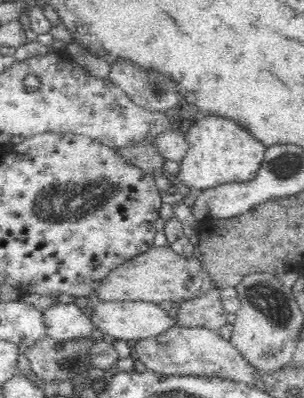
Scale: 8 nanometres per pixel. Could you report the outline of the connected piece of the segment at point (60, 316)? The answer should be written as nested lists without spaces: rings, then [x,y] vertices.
[[[74,302],[57,303],[43,310],[47,335],[57,342],[92,337],[94,324]]]

